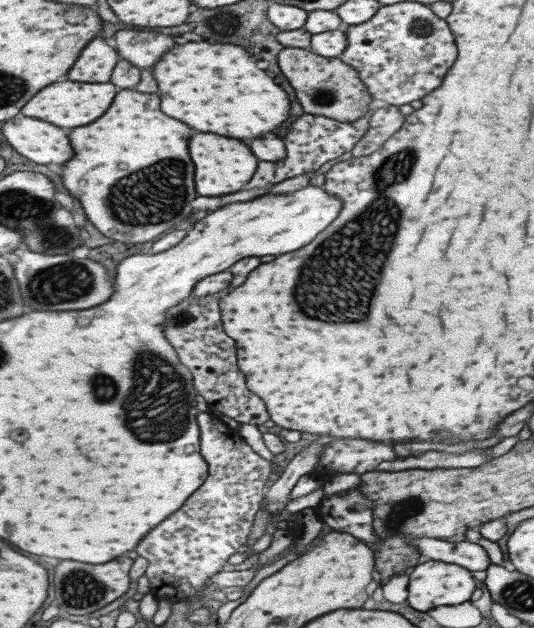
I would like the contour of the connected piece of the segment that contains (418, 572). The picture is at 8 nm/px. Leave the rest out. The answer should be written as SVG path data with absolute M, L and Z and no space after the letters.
M428 560L420 566L416 566L410 572L410 582L408 582L408 606L420 612L428 612L436 606L448 606L448 604L460 604L470 600L472 592L476 590L474 580L468 570L456 566L456 564L446 564L446 562L434 562Z

